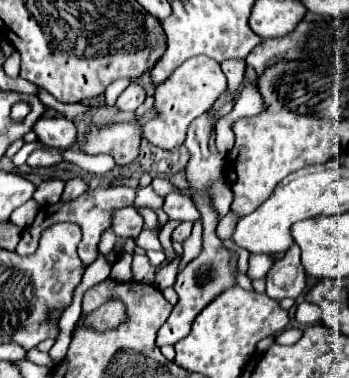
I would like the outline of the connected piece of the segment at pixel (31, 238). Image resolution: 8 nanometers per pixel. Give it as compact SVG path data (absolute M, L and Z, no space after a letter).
M117 186L117 188L91 188L85 196L77 198L73 204L45 204L39 208L37 212L37 218L33 220L31 226L27 226L23 230L23 236L17 244L17 254L19 256L29 256L35 253L41 232L47 230L49 226L57 224L57 222L75 222L81 226L83 230L83 238L79 242L79 258L85 266L89 266L95 258L97 258L97 244L99 244L99 236L105 228L111 226L111 212L119 206L131 206L135 200L135 188L129 188L129 186Z

